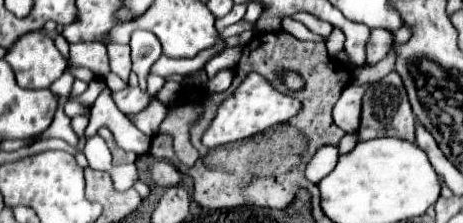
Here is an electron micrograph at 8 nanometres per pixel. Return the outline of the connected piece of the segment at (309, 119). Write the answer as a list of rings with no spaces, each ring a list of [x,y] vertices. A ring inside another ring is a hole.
[[[267,32],[267,34],[259,34],[255,36],[245,48],[243,48],[243,54],[241,54],[241,60],[237,64],[237,76],[232,81],[230,88],[222,93],[208,95],[206,92],[202,92],[201,89],[189,88],[184,93],[184,101],[189,103],[205,104],[205,112],[198,120],[200,125],[200,138],[206,131],[205,122],[209,120],[209,125],[213,120],[215,110],[219,108],[219,104],[230,96],[245,76],[249,76],[249,72],[257,72],[261,76],[265,76],[265,80],[268,80],[272,86],[281,93],[288,95],[299,96],[299,100],[303,102],[303,112],[299,116],[293,118],[293,126],[307,138],[305,142],[309,144],[309,150],[313,154],[313,146],[317,144],[319,146],[325,146],[325,144],[337,144],[341,140],[341,136],[345,134],[341,128],[337,128],[331,120],[331,108],[333,104],[337,102],[341,90],[349,84],[351,80],[351,70],[345,70],[343,66],[337,66],[331,64],[329,60],[329,54],[325,50],[325,44],[323,42],[301,42],[297,40],[295,36],[291,36],[289,32]],[[277,68],[291,68],[291,70],[297,70],[301,72],[303,80],[305,80],[305,88],[299,92],[289,91],[283,84],[279,76],[275,76],[275,70]]]

